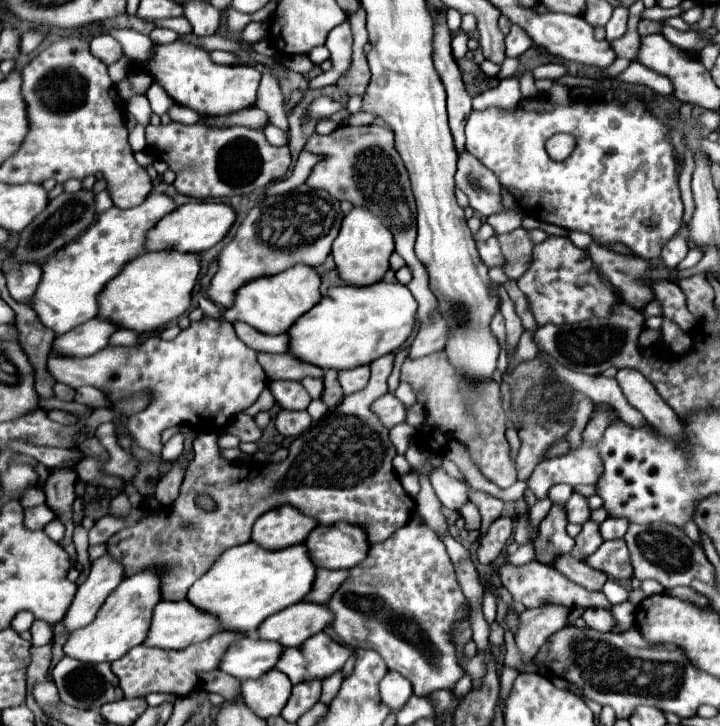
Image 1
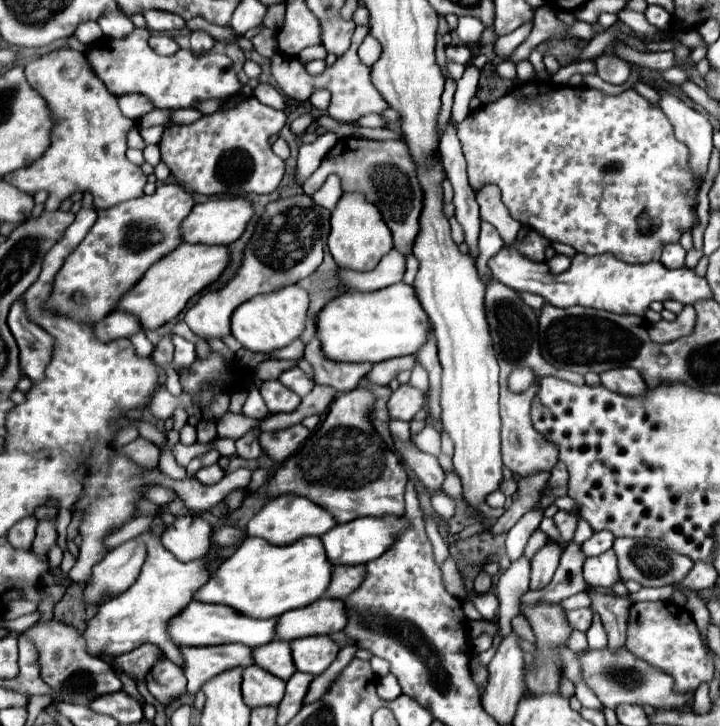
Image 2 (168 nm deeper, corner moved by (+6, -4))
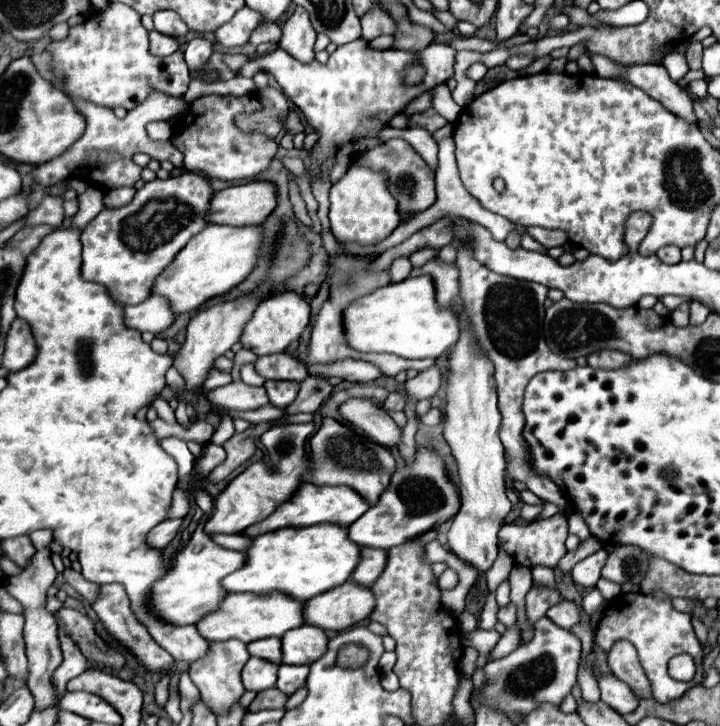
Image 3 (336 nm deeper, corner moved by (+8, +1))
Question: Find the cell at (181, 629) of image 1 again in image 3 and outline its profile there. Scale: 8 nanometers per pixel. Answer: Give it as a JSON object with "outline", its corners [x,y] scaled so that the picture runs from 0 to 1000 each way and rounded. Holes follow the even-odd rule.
{"outline":[[[317,818],[297,843],[283,846],[272,857],[272,868],[289,884],[300,882],[336,882],[347,887],[361,879],[392,876],[403,865],[419,862],[419,829],[406,829],[406,824],[389,824],[389,818],[372,818],[372,824],[356,824],[356,818]]]}

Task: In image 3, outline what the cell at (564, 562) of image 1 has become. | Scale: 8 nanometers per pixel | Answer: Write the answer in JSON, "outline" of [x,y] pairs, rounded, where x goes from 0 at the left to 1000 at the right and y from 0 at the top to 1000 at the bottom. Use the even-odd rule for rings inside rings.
{"outline":[[[858,882],[844,898],[844,917],[856,934],[869,939],[881,953],[889,953],[892,961],[906,961],[900,934],[886,912],[883,893],[872,882]]]}

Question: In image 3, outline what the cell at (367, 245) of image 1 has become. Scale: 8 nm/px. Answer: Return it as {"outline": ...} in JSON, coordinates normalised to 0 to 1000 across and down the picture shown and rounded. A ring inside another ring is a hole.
{"outline":[[[489,226],[483,237],[458,259],[458,314],[464,328],[472,336],[494,333],[500,339],[519,339],[539,328],[544,317],[556,309],[556,298],[550,289],[550,275],[539,267],[536,242]]]}

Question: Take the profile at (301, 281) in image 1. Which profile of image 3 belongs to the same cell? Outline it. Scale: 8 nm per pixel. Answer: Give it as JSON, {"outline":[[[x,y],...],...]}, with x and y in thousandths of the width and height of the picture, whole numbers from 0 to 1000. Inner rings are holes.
{"outline":[[[386,399],[358,419],[350,438],[342,444],[342,449],[336,455],[333,474],[358,490],[394,485],[403,471],[417,466],[417,460],[428,444],[431,444],[431,421],[422,413],[422,408],[408,399]]]}

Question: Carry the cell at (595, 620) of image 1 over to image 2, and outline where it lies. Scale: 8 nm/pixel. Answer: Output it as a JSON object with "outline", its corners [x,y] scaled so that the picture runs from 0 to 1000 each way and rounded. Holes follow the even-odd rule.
{"outline":[[[797,839],[797,842],[786,842],[786,853],[792,858],[794,866],[803,869],[814,869],[822,858],[822,839]]]}

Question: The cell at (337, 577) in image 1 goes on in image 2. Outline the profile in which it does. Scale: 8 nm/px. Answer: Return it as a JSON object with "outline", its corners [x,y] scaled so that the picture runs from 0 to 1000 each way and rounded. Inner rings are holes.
{"outline":[[[467,778],[464,792],[456,809],[456,822],[481,825],[489,814],[494,814],[508,792],[508,778]]]}

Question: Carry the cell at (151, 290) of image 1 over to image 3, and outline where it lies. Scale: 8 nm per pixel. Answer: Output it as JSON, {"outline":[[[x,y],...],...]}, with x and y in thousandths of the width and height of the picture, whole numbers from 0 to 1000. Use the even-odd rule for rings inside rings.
{"outline":[[[289,309],[283,317],[267,325],[267,331],[244,350],[236,369],[214,386],[211,405],[233,410],[236,427],[242,433],[272,427],[286,413],[314,405],[322,394],[333,391],[350,375],[358,358],[361,331],[361,311],[322,314]]]}

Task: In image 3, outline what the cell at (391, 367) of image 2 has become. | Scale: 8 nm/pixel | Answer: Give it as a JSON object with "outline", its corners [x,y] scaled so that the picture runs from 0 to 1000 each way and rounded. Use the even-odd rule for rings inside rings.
{"outline":[[[472,496],[464,499],[461,504],[428,504],[428,512],[442,512],[447,518],[469,518],[475,523],[483,526],[519,526],[522,521],[531,518],[531,510],[525,504],[517,504],[514,499],[503,499],[503,496]]]}

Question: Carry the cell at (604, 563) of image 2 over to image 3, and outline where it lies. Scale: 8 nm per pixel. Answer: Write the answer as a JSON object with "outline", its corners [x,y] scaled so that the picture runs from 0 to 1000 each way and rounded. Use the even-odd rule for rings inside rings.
{"outline":[[[836,755],[831,758],[828,763],[819,763],[817,769],[811,769],[806,777],[800,777],[794,782],[794,796],[803,807],[814,807],[814,810],[825,810],[831,796],[833,796],[833,788],[839,782],[839,774],[844,769],[844,760]]]}

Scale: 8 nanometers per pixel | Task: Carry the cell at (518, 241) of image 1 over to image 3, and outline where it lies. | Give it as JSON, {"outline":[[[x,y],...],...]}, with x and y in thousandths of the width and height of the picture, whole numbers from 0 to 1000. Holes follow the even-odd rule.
{"outline":[[[736,311],[731,314],[731,320],[750,333],[758,344],[767,339],[783,339],[789,333],[789,325],[781,317],[758,317],[758,314],[747,314],[747,311]]]}

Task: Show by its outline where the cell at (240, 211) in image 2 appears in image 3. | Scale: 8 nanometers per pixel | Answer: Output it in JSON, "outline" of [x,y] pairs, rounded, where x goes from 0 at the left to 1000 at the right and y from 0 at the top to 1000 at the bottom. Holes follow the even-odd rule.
{"outline":[[[344,251],[300,264],[283,300],[289,309],[306,311],[356,311],[381,287],[383,259],[375,251]]]}

